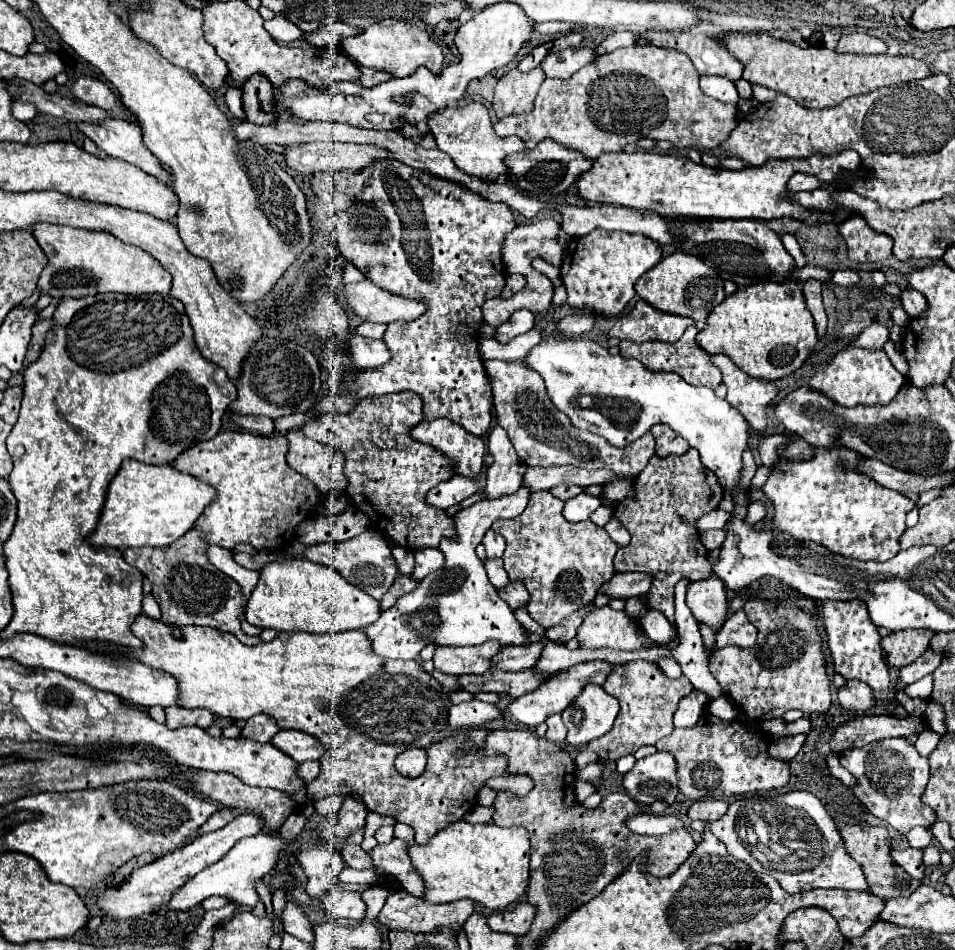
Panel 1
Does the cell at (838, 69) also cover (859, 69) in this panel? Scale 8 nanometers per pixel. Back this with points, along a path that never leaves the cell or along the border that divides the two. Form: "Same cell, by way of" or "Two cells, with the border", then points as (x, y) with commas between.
Same cell, by way of (849, 65)

